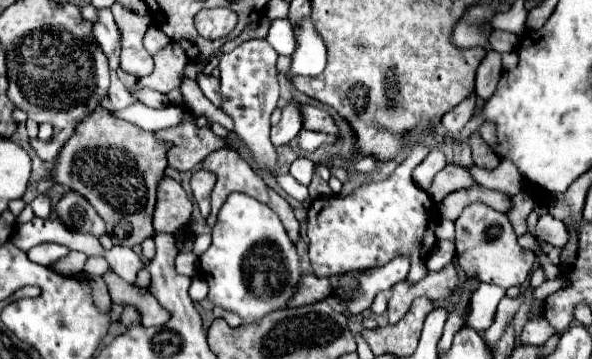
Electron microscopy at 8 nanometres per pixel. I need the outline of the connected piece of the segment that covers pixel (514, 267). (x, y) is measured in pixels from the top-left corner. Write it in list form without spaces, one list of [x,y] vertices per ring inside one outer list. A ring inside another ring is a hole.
[[[473,203],[465,207],[461,217],[455,221],[455,227],[457,227],[457,263],[469,277],[477,277],[483,283],[493,283],[503,289],[509,289],[513,285],[519,287],[525,283],[533,269],[535,253],[523,249],[517,243],[517,235],[505,213],[495,211],[485,203]]]

